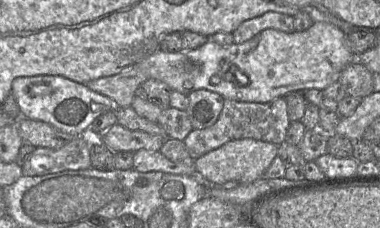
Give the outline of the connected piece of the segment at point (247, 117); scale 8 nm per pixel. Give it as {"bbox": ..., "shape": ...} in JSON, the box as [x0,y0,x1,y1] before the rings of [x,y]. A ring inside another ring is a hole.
{"bbox":[183,98,290,160],"shape":[[[277,98],[267,103],[242,102],[225,99],[217,121],[210,127],[194,129],[183,140],[193,160],[219,148],[223,144],[235,140],[250,138],[280,145],[285,141],[290,120],[285,98]]]}

